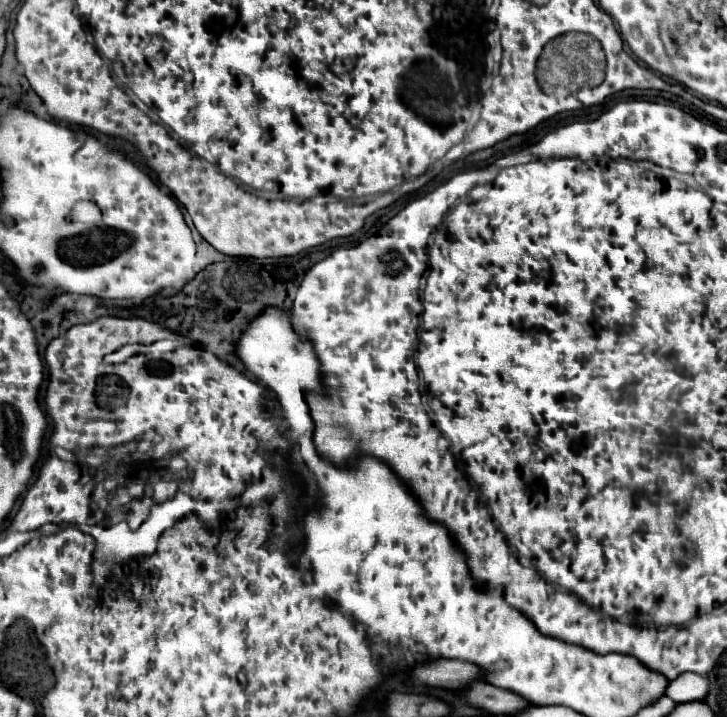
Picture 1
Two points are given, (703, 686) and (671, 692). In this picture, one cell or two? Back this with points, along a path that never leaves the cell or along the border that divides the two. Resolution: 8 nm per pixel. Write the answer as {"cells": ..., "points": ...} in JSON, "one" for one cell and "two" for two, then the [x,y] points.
{"cells":"one","points":[[687,691]]}

